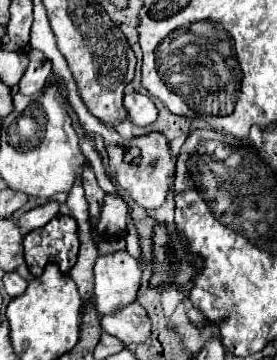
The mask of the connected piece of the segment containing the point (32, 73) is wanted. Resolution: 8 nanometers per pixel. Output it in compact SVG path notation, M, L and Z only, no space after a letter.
M32 49L28 53L28 57L30 57L28 69L26 69L24 77L20 79L18 87L20 87L22 95L36 95L38 89L42 89L42 85L46 85L48 75L52 73L52 63L46 59L46 55L42 51L36 51L36 49Z

